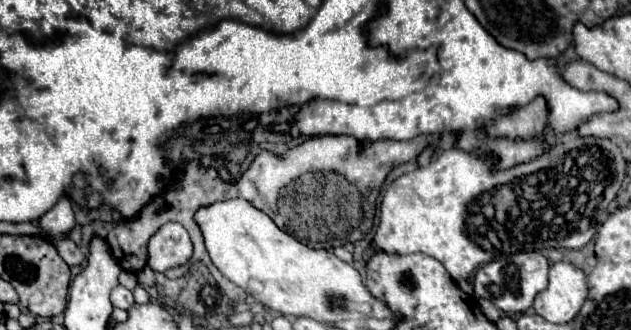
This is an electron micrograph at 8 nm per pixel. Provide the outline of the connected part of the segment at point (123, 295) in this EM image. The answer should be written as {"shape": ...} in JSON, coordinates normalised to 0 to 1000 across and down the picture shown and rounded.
{"shape":[[[190,864],[187,888],[176,894],[176,918],[179,918],[182,930],[189,930],[189,936],[204,936],[204,930],[214,918],[214,912],[211,912],[211,888],[208,888],[204,876],[198,876],[195,864]]]}

